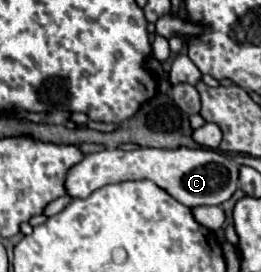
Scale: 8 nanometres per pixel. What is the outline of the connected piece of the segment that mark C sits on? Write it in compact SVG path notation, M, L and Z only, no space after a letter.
M138 148L138 150L102 150L86 154L78 164L66 172L64 188L72 198L88 198L94 190L124 180L150 180L168 192L180 204L194 206L218 206L226 202L238 188L238 166L222 152L206 148Z

